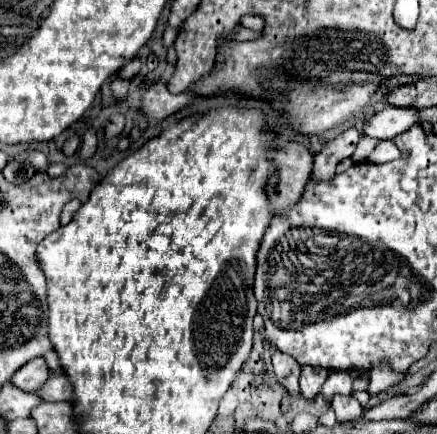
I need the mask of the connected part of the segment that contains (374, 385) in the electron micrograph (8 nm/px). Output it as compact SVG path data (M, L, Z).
M387 362L369 370L369 394L379 394L405 378L407 372L393 372Z

